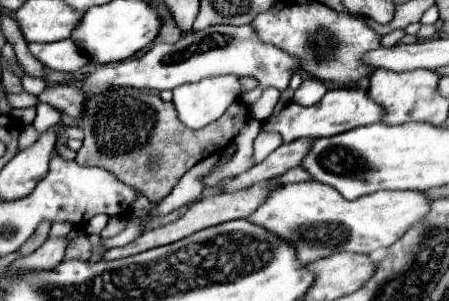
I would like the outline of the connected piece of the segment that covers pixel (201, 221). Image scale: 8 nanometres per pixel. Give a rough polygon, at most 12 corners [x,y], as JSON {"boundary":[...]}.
{"boundary":[[278,183],[196,201],[174,223],[144,231],[102,261],[180,241],[248,217]]}

